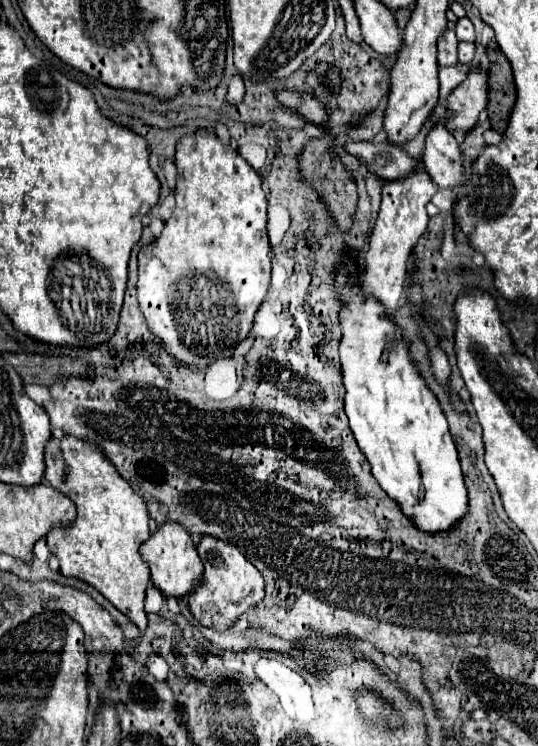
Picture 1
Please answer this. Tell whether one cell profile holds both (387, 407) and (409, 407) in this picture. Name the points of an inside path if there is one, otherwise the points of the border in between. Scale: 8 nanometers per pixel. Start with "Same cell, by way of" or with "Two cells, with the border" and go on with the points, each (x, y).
Same cell, by way of (398, 405)

